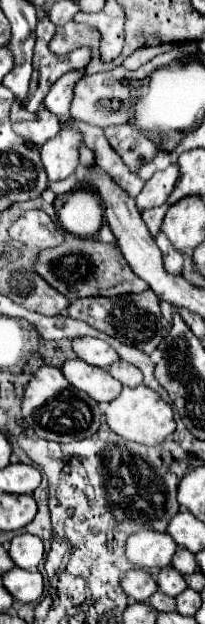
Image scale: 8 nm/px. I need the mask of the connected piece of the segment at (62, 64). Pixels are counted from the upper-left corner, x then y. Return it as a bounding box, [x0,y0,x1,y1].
[25,17,91,111]

